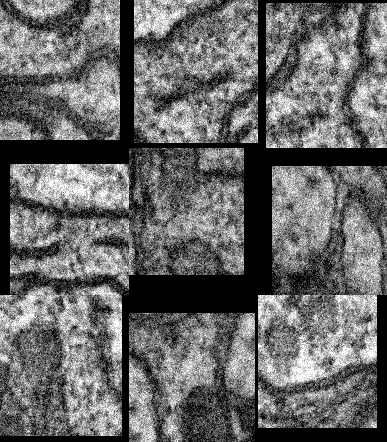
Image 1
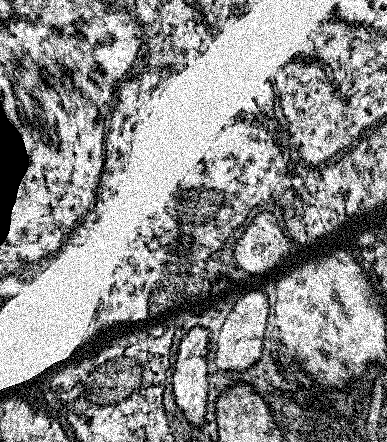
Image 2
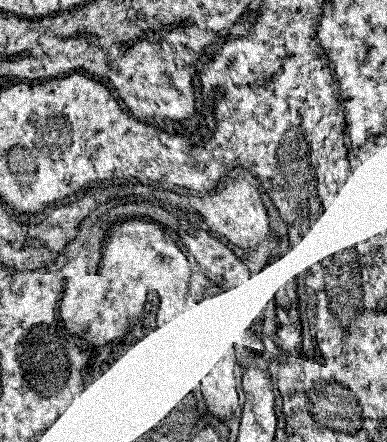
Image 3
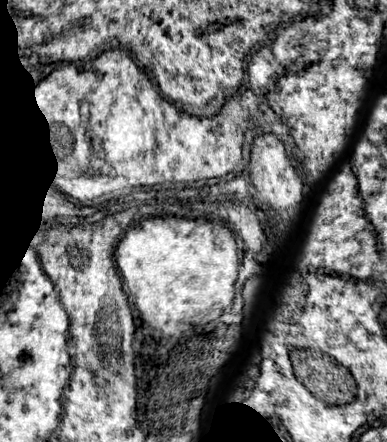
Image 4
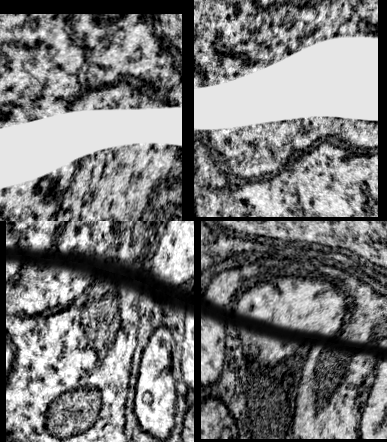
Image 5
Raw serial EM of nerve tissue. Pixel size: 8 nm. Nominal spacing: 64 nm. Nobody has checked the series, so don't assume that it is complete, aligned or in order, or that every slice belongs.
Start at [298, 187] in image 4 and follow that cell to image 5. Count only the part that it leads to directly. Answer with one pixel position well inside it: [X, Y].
[183, 250]

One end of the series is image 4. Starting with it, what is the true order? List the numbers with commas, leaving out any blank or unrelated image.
4, 5, 2, 1, 3

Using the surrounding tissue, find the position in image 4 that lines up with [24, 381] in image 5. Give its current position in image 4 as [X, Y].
[376, 351]

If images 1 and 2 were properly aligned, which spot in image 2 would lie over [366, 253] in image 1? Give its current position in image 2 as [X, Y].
[236, 342]

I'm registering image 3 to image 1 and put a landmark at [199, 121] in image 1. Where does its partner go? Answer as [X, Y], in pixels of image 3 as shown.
[164, 65]

